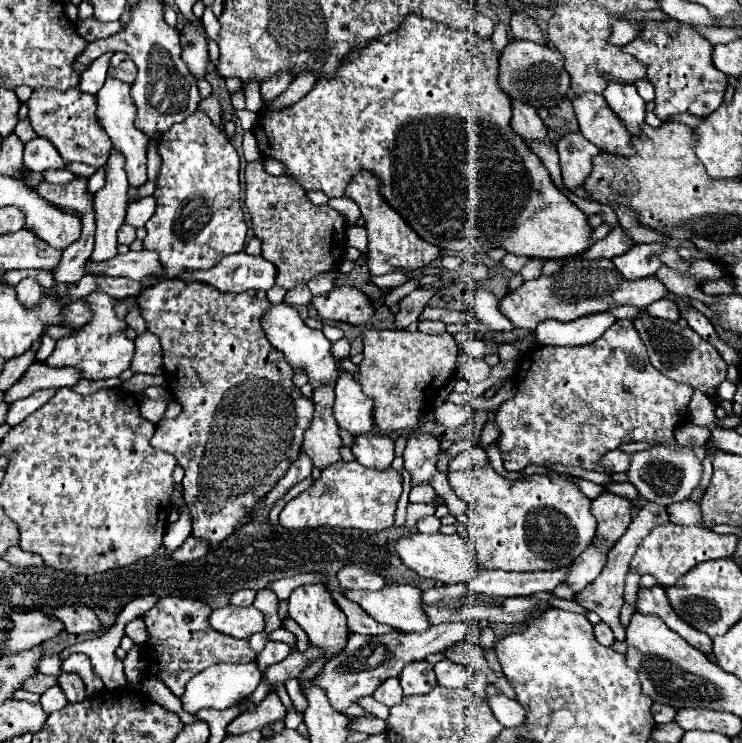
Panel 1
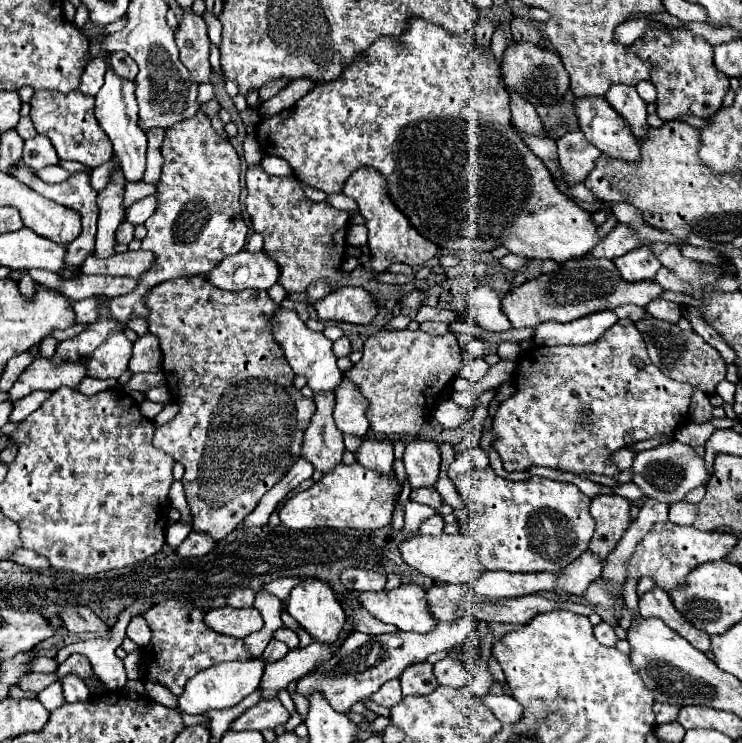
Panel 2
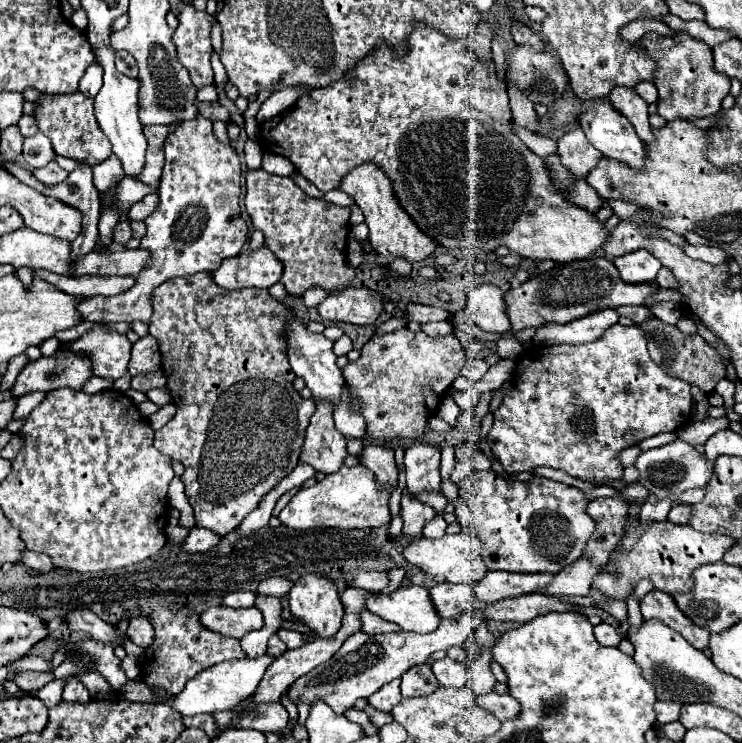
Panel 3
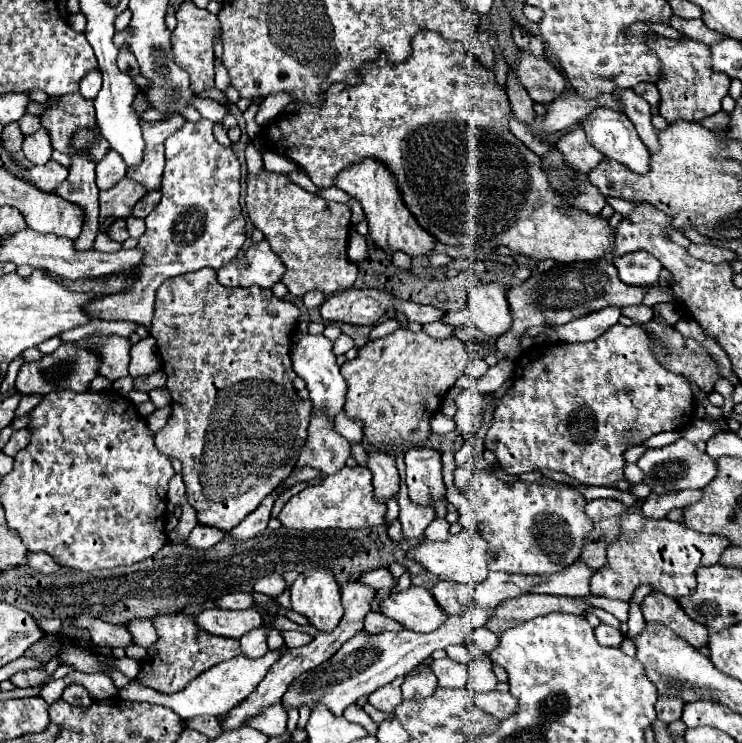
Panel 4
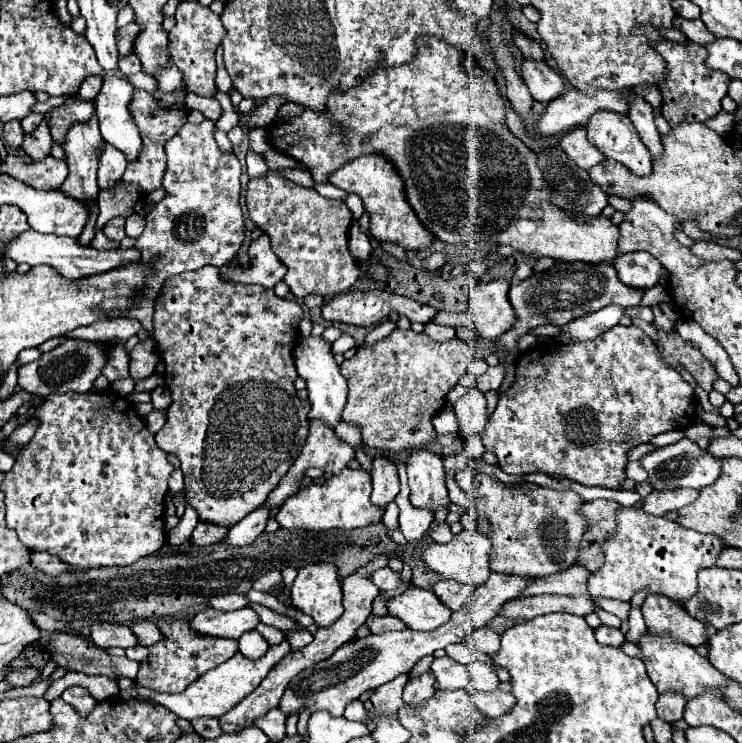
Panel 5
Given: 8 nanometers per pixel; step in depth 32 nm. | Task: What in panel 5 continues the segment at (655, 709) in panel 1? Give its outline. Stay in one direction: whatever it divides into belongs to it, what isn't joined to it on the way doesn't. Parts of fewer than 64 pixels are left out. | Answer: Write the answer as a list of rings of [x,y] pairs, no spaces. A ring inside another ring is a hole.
[[[664,692],[660,694],[658,702],[656,702],[656,710],[658,710],[658,718],[666,720],[666,722],[676,722],[682,718],[684,708],[686,708],[686,698],[680,696],[680,692]]]

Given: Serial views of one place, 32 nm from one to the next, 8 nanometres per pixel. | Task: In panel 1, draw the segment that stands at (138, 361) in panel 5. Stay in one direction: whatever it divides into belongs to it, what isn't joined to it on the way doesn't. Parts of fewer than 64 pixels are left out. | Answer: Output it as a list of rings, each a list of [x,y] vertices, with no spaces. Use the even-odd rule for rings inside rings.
[[[152,332],[140,334],[136,340],[136,352],[132,358],[132,372],[146,372],[146,374],[164,374],[162,366],[162,350],[160,342]]]

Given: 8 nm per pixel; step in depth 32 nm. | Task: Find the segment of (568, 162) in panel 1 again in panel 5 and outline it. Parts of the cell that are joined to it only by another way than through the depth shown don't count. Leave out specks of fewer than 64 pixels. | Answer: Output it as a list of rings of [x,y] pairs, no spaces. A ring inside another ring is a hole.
[[[576,128],[572,132],[568,132],[562,142],[560,142],[562,150],[568,152],[568,156],[572,156],[572,160],[584,168],[584,170],[590,170],[594,164],[602,162],[604,160],[604,154],[588,142],[588,136],[586,136],[586,128]]]

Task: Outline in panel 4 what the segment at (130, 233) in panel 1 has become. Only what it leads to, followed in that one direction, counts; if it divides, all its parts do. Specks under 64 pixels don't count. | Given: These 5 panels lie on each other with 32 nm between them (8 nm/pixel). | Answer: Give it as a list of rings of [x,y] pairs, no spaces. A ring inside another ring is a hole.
[[[116,218],[110,226],[108,226],[108,232],[106,232],[112,240],[116,242],[124,242],[128,238],[128,232],[126,232],[126,220],[124,218]]]

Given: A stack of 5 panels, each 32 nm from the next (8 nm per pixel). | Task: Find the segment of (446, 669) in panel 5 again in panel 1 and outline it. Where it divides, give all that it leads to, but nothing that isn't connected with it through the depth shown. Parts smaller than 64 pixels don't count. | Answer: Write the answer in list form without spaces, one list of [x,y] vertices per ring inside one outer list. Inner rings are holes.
[[[448,658],[434,664],[434,674],[438,678],[438,684],[448,686],[448,688],[468,688],[472,680],[472,672],[468,672],[468,668]]]

